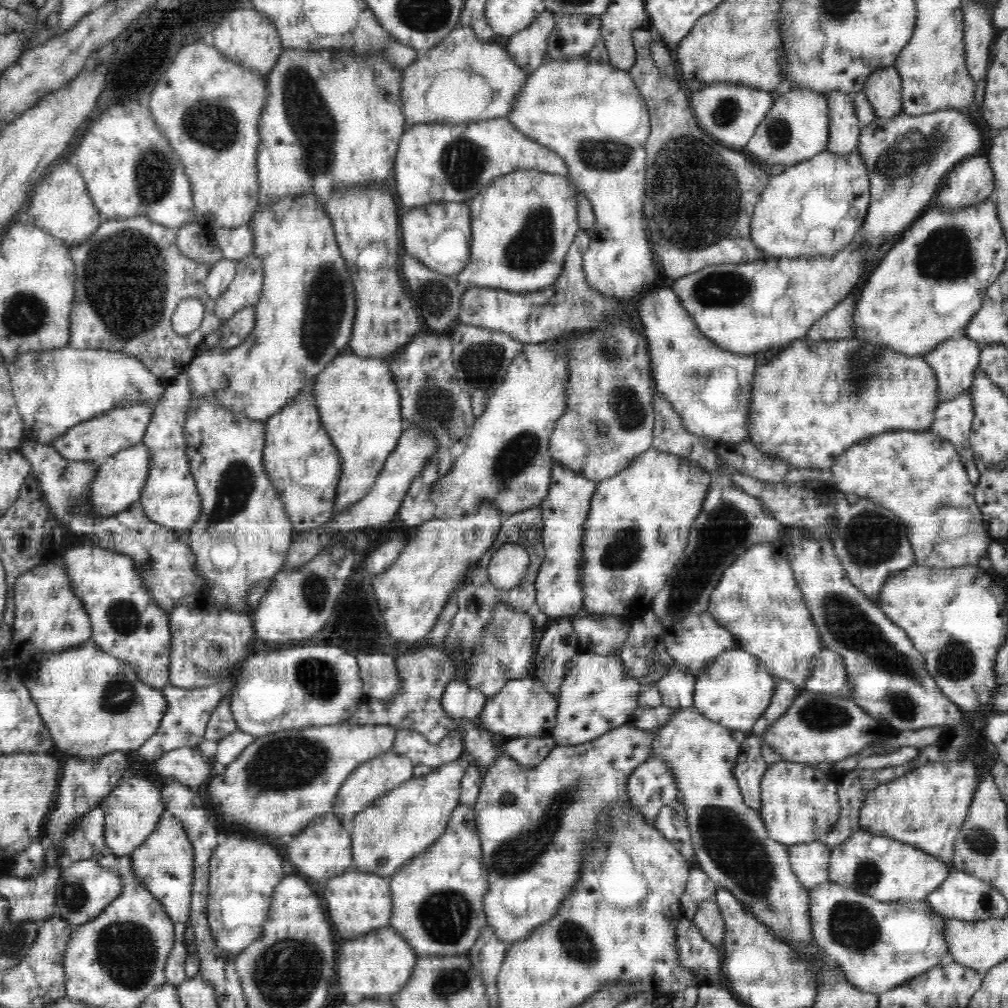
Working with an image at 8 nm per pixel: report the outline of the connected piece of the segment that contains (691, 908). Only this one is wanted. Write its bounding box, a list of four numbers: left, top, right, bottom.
[681,868,716,919]

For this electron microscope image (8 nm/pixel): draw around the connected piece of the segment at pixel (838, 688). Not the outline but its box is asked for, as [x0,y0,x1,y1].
[801,648,852,699]

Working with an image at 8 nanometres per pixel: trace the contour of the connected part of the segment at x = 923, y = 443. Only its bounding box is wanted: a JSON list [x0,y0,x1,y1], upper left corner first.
[831,431,990,568]

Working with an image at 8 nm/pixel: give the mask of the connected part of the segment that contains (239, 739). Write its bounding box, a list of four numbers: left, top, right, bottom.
[212,729,254,775]

